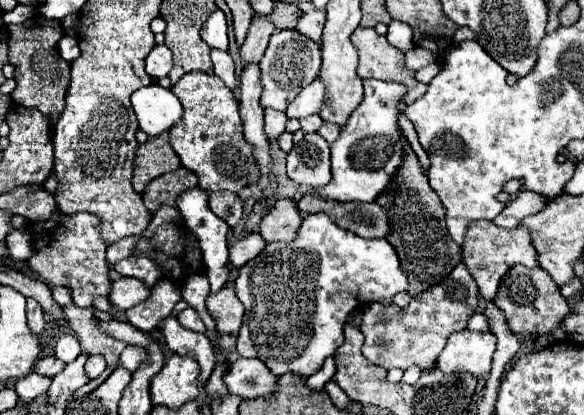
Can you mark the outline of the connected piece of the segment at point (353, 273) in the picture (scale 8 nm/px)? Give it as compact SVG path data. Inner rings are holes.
M309 214L301 224L297 240L289 244L267 244L257 258L249 260L239 270L239 276L235 280L235 292L237 298L245 304L245 314L243 326L239 330L237 352L245 358L259 358L275 376L295 372L307 378L309 388L323 390L323 386L335 376L335 360L329 356L333 356L335 350L343 344L343 326L347 314L363 306L365 302L391 304L393 296L407 290L407 286L409 282L405 278L405 272L401 270L397 252L385 238L365 240L349 230L341 230L327 214Z

